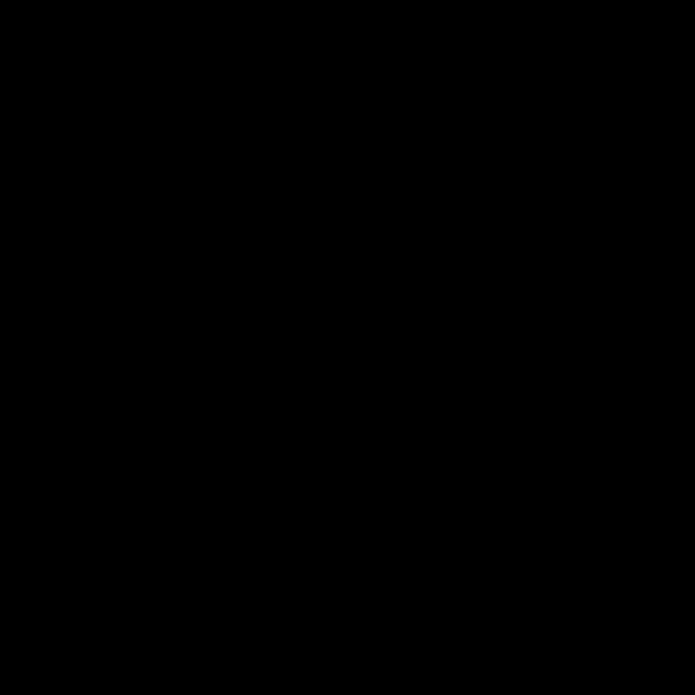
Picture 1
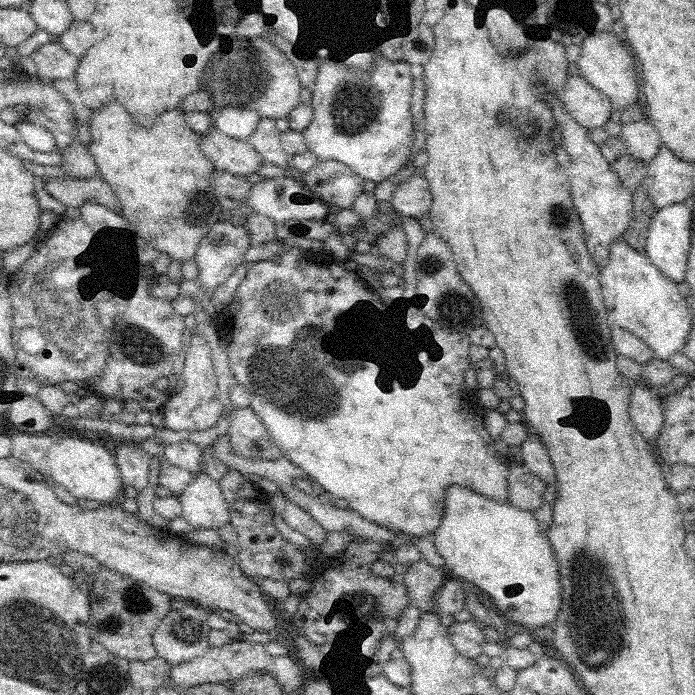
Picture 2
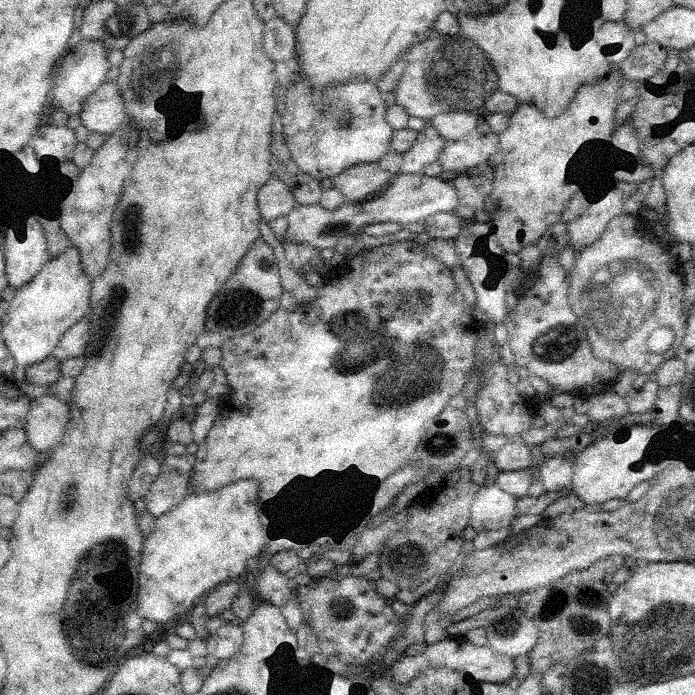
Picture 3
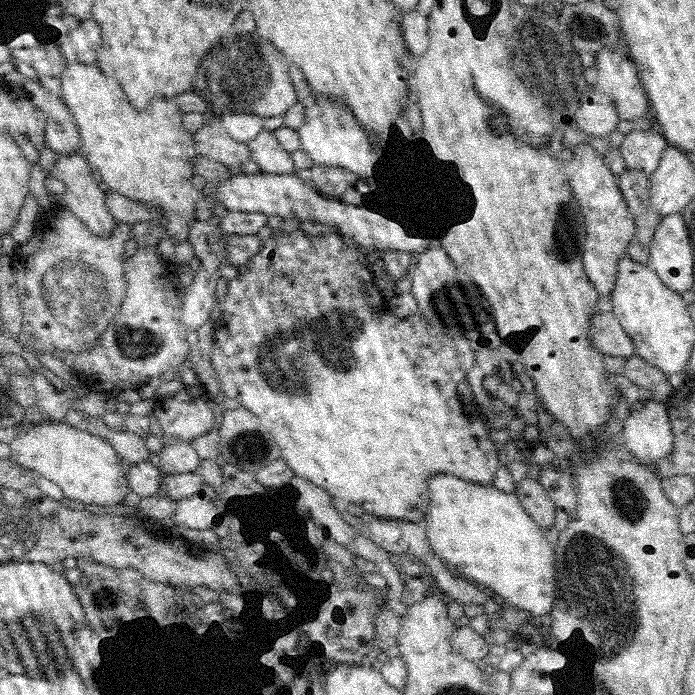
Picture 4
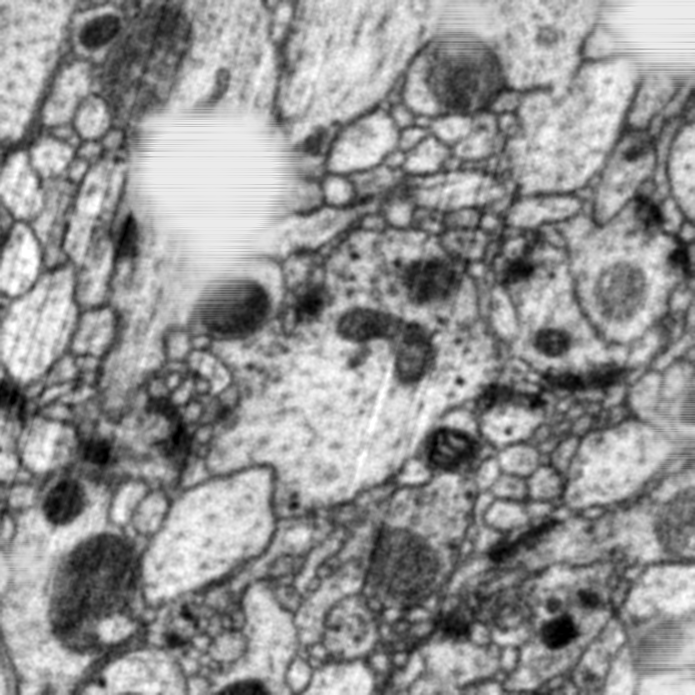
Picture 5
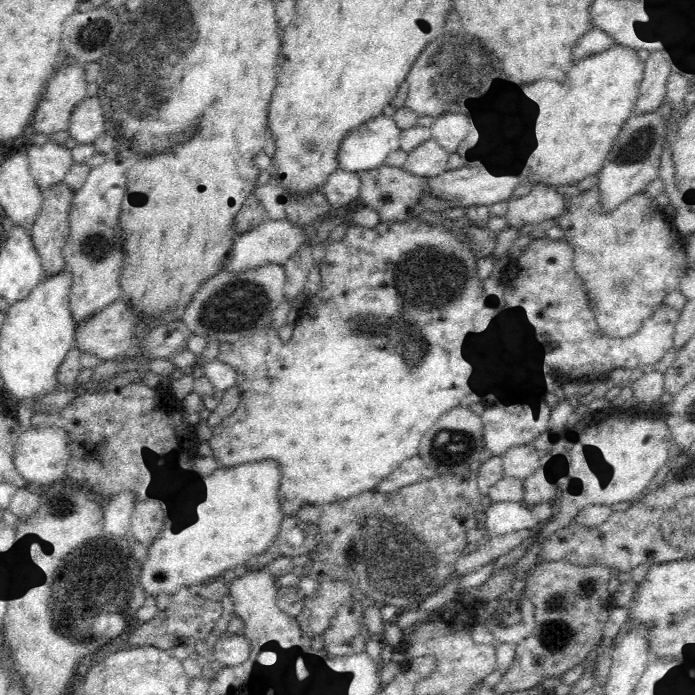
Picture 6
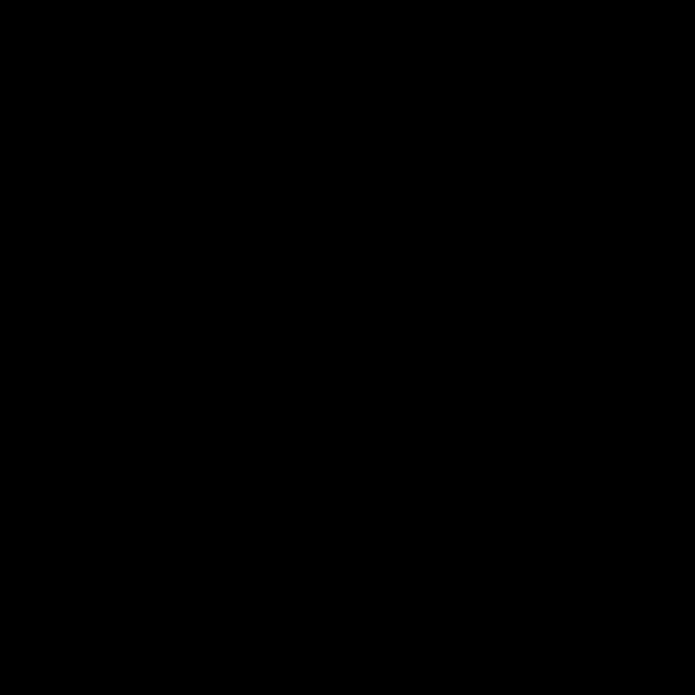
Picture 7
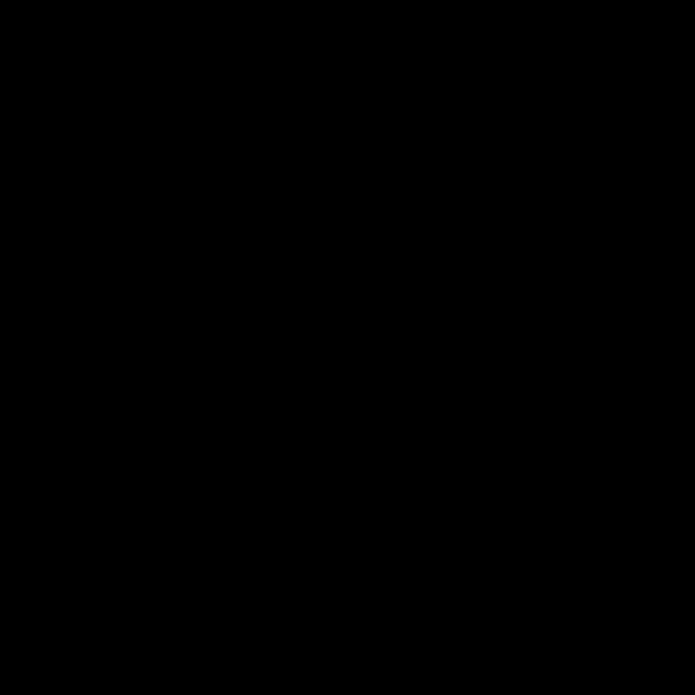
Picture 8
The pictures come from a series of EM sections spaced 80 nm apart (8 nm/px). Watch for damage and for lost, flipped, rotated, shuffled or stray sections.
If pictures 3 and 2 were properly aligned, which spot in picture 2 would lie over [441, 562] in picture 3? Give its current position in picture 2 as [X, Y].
[253, 562]

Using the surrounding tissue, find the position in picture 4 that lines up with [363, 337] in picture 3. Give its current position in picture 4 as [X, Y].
[331, 337]

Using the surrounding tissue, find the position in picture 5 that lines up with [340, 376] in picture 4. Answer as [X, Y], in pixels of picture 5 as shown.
[354, 376]

